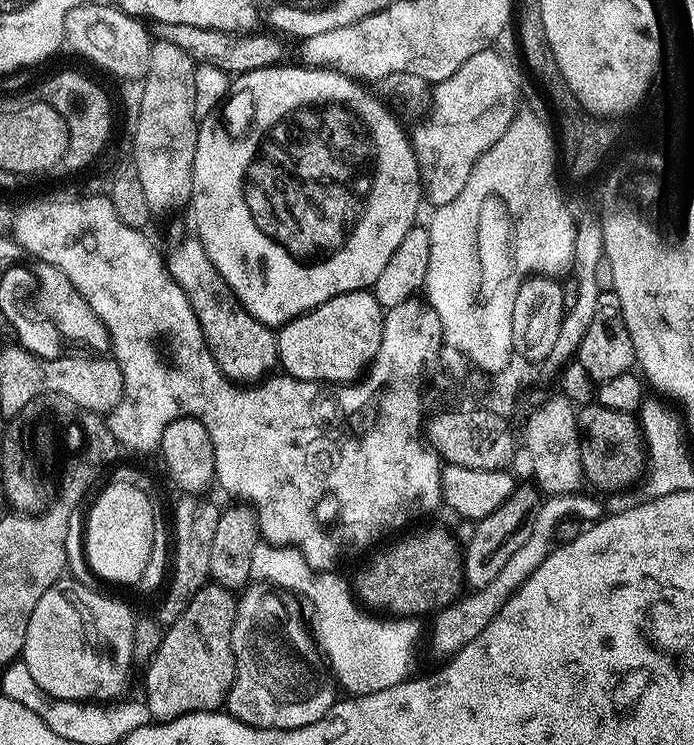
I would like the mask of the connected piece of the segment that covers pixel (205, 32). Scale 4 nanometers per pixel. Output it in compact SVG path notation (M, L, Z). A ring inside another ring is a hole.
M155 22L151 25L150 32L156 40L171 42L174 46L178 46L178 50L182 50L196 64L218 66L218 70L229 74L252 72L256 68L273 67L279 61L276 59L284 52L283 46L272 36L219 32L213 28L186 26L178 22Z

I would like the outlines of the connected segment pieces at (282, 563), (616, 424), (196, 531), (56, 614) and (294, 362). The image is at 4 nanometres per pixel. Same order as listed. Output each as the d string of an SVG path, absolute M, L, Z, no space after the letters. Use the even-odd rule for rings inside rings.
M260 542L254 546L250 570L253 581L271 582L275 587L287 590L305 601L308 599L312 603L317 620L316 632L314 631L315 641L318 643L319 649L328 654L326 662L335 683L343 691L345 688L348 696L378 694L378 690L390 690L390 686L398 686L403 680L409 679L411 672L408 671L412 668L412 655L416 652L416 639L420 636L420 628L416 625L419 623L415 619L381 618L379 615L369 614L358 603L349 581L347 584L342 577L336 576L335 571L313 572L310 562L306 562L306 558L300 553L299 548Z
M589 402L578 412L582 439L580 453L584 479L604 492L624 492L631 484L641 483L646 472L646 443L639 419L633 413L603 408Z
M184 494L176 504L176 521L170 524L171 531L176 536L176 545L170 548L170 579L166 584L168 597L160 608L159 619L170 626L190 606L194 594L209 583L210 549L213 548L214 532L218 527L221 509L216 509L210 501L204 501L194 494ZM176 531L176 532L175 532ZM172 580L172 581L171 581ZM164 620L165 621L164 621Z
M64 578L38 598L38 606L34 606L34 614L30 614L22 663L28 667L39 688L55 700L112 702L124 696L128 675L134 669L132 644L136 620L122 601L100 595L99 591L83 588L72 578Z
M371 290L338 294L322 302L276 332L279 367L295 380L315 380L329 386L354 382L354 374L369 367L366 358L373 359L378 354L384 313Z

